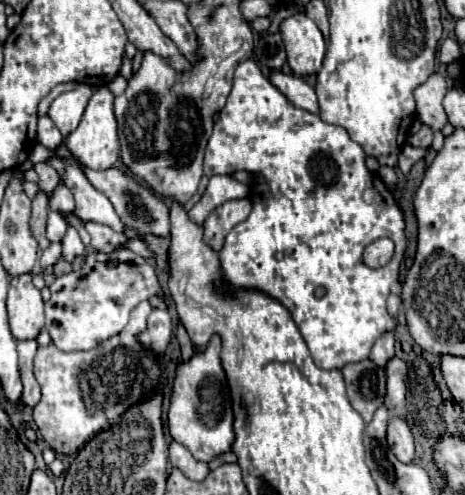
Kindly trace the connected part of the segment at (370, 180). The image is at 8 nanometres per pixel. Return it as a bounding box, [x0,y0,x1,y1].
[204,59,406,369]

